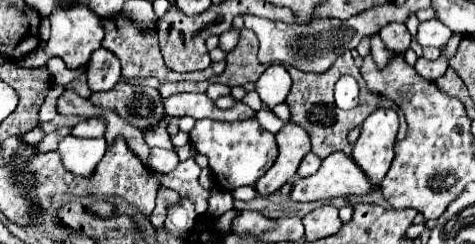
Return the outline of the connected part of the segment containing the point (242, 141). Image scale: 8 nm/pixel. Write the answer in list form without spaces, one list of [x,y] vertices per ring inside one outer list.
[[[203,118],[195,122],[191,130],[191,144],[199,154],[209,158],[209,168],[215,176],[215,184],[221,190],[235,190],[239,186],[253,186],[257,178],[261,178],[277,158],[277,144],[275,136],[267,132],[257,118],[237,120],[237,122],[219,122],[211,118]]]

